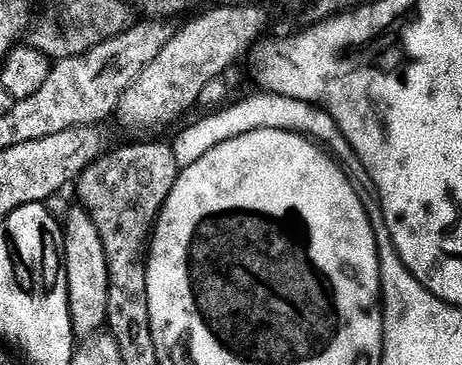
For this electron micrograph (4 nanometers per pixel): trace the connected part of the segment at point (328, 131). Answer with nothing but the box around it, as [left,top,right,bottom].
[172,91,357,166]

